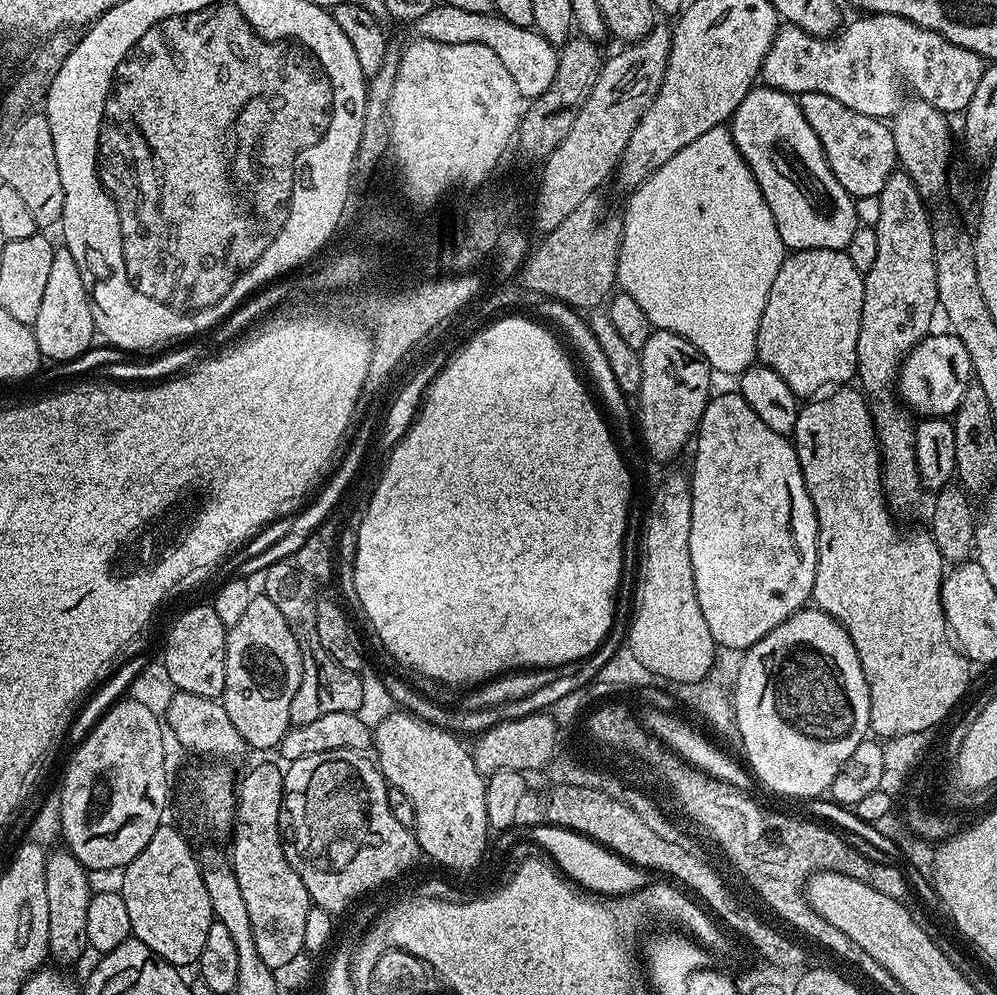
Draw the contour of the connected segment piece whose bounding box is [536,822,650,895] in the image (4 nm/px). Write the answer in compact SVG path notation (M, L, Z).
M540 822L536 826L538 828L537 839L541 839L544 847L552 851L552 854L560 860L560 864L563 864L572 876L584 881L584 884L591 885L596 894L629 894L649 883L650 876L645 869L633 866L628 860L622 859L608 848L594 843L588 836L549 822Z

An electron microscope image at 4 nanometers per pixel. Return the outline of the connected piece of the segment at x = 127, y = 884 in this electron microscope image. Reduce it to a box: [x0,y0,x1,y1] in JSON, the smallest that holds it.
[118,822,214,970]

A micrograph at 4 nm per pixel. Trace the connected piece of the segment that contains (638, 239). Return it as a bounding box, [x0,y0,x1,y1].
[616,126,786,377]

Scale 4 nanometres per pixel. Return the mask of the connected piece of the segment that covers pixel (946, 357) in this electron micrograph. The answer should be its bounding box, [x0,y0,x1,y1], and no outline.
[899,331,974,418]

